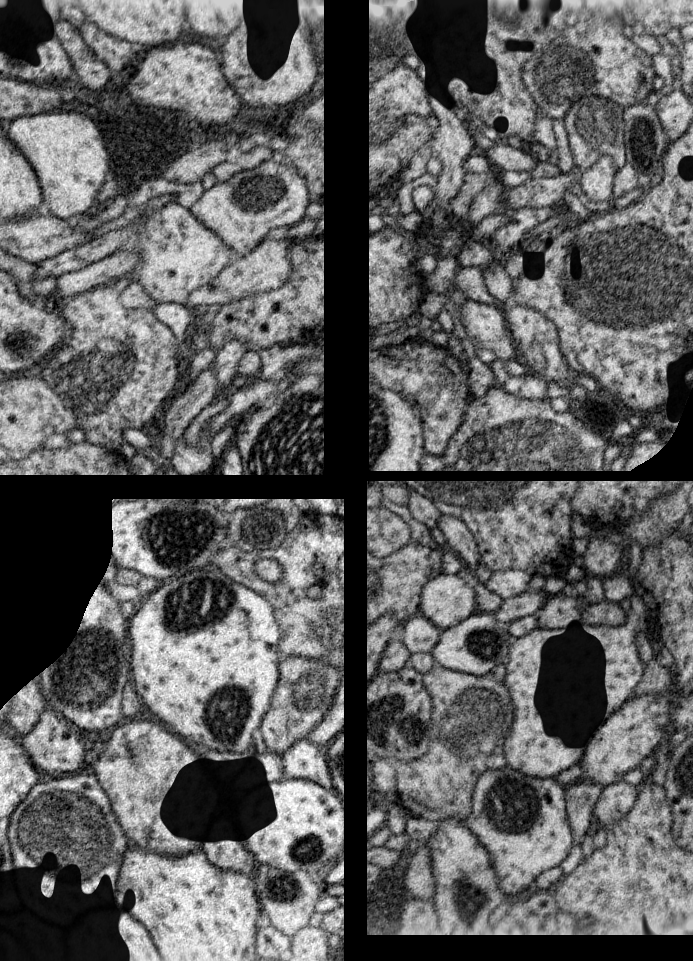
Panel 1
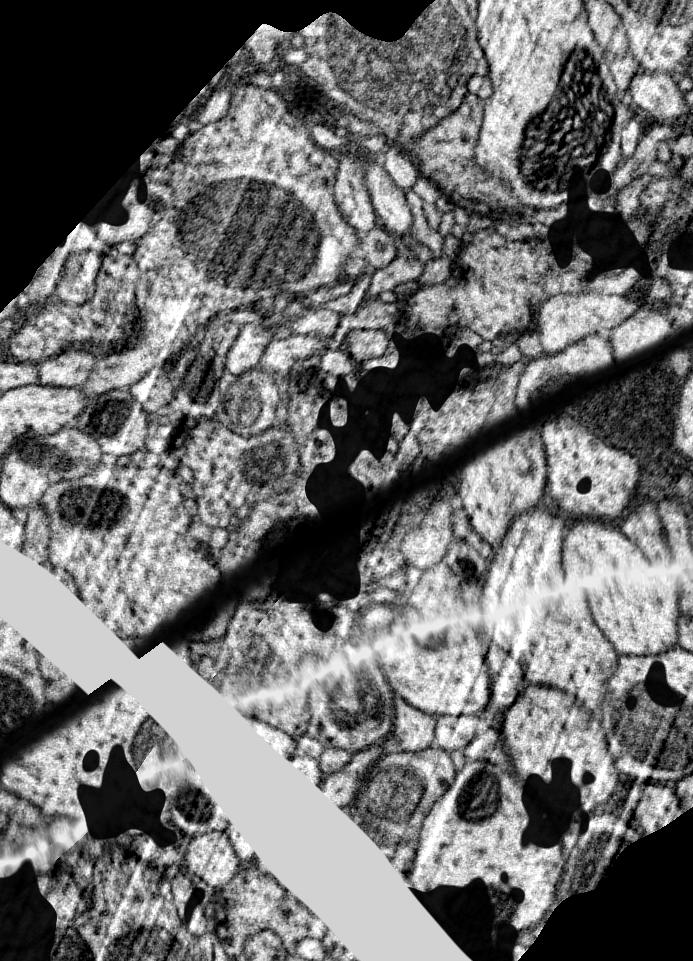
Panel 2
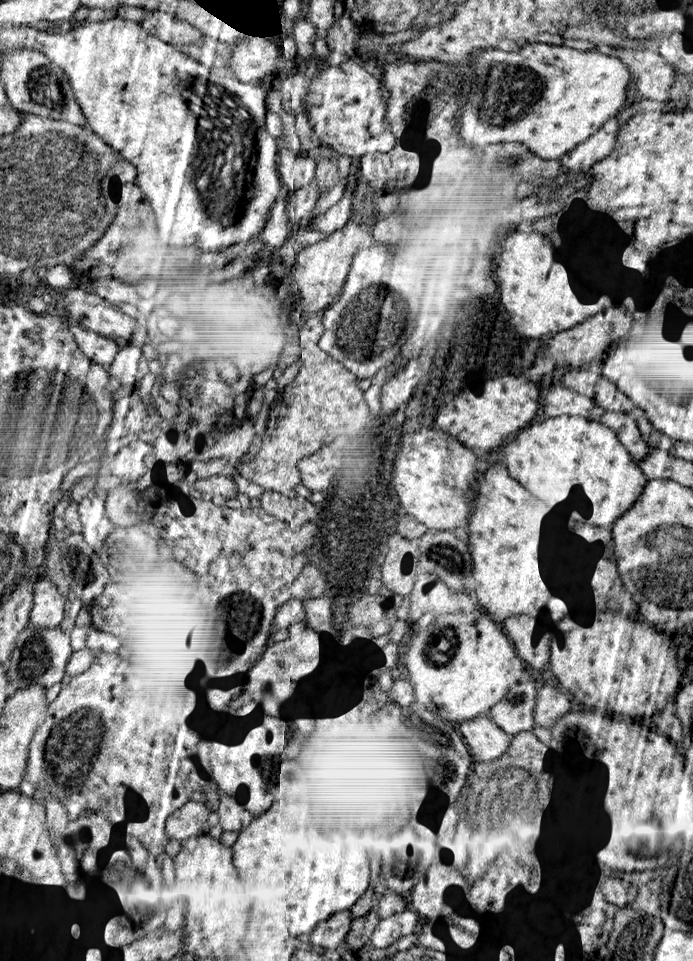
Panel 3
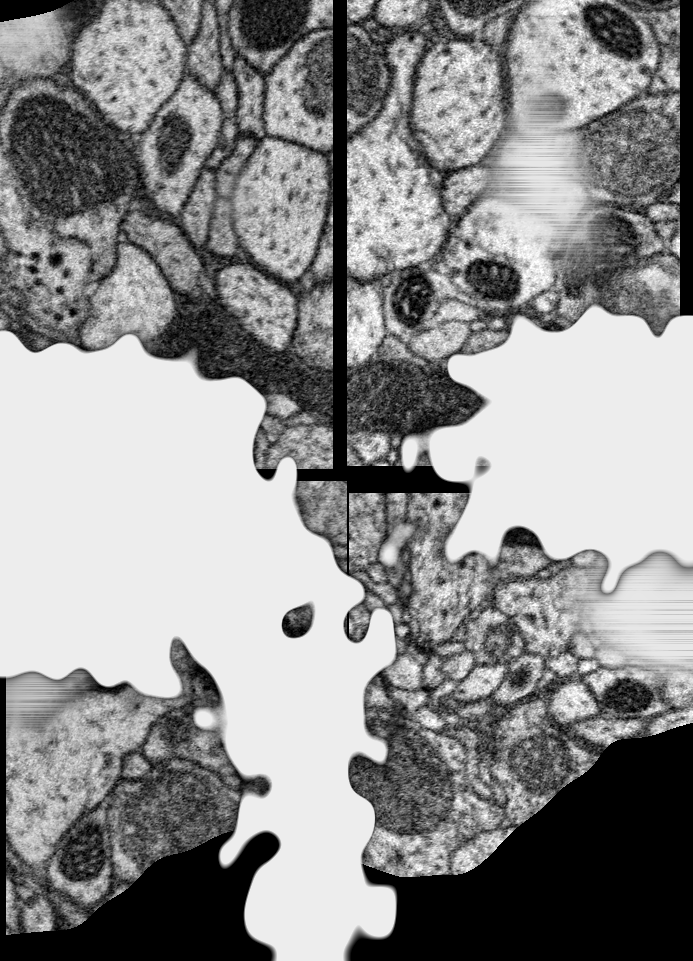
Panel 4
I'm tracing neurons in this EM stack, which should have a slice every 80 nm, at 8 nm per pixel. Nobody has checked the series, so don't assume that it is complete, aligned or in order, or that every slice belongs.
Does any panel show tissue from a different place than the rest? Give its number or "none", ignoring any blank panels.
none

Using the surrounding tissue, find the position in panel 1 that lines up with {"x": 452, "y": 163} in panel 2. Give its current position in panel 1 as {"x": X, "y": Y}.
{"x": 450, "y": 385}

